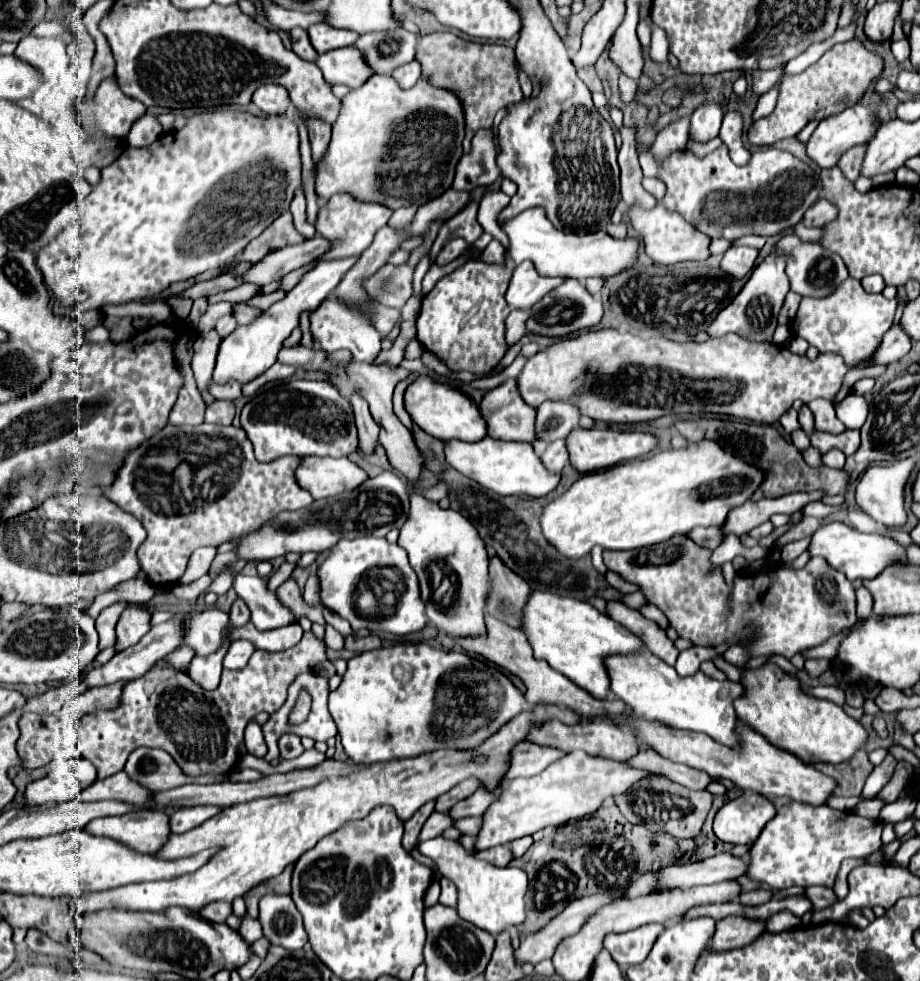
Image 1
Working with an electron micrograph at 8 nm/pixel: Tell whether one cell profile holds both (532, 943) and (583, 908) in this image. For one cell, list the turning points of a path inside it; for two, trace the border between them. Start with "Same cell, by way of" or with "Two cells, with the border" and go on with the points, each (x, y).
Same cell, by way of (557, 924)

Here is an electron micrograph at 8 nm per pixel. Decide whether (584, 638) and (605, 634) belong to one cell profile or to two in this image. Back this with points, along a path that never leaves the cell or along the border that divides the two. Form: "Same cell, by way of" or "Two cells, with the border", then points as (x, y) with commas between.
Same cell, by way of (591, 627)

